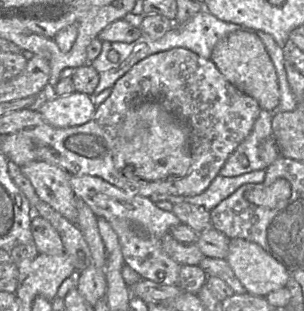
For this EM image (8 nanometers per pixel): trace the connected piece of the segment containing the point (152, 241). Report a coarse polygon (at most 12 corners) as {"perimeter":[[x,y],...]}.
{"perimeter":[[71,175],[79,201],[116,232],[142,279],[179,285],[162,237],[181,224],[149,197]]}

